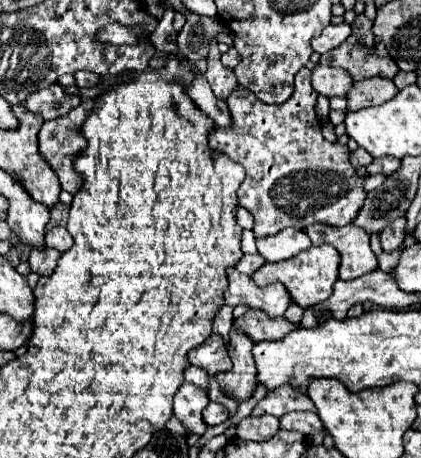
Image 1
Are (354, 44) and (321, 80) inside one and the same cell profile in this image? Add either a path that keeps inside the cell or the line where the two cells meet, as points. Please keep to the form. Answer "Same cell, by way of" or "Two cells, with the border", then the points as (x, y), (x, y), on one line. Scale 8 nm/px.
Two cells, with the border (318, 64), (345, 69), (345, 71), (347, 71), (347, 73), (349, 73), (349, 75), (353, 78), (354, 82)

